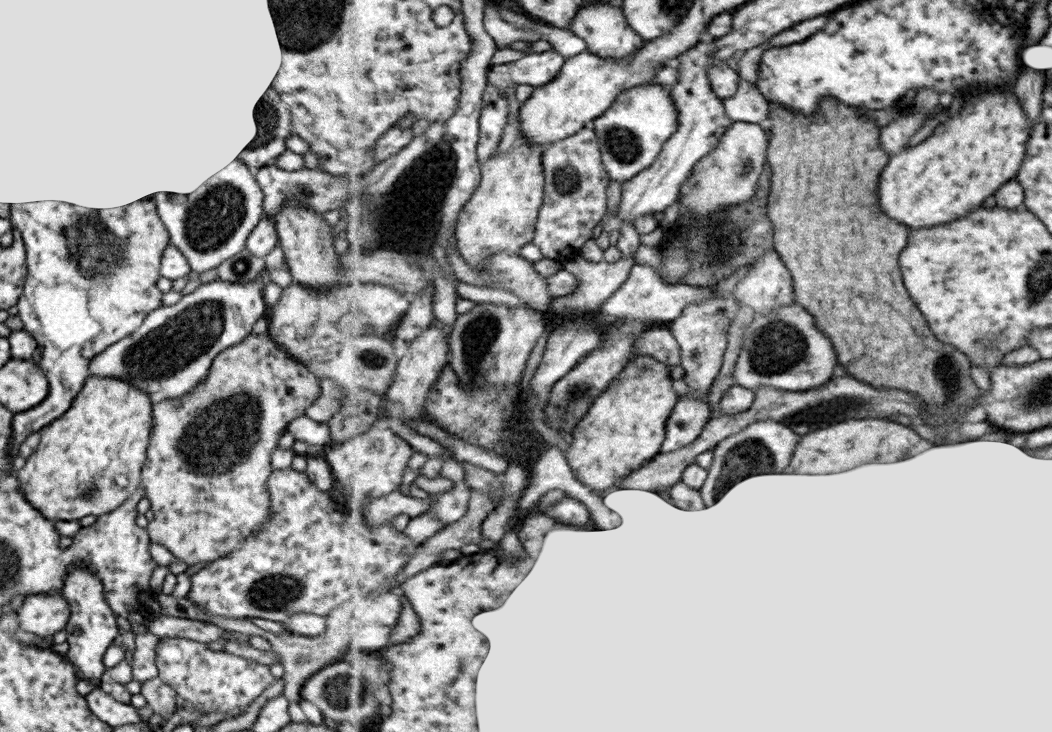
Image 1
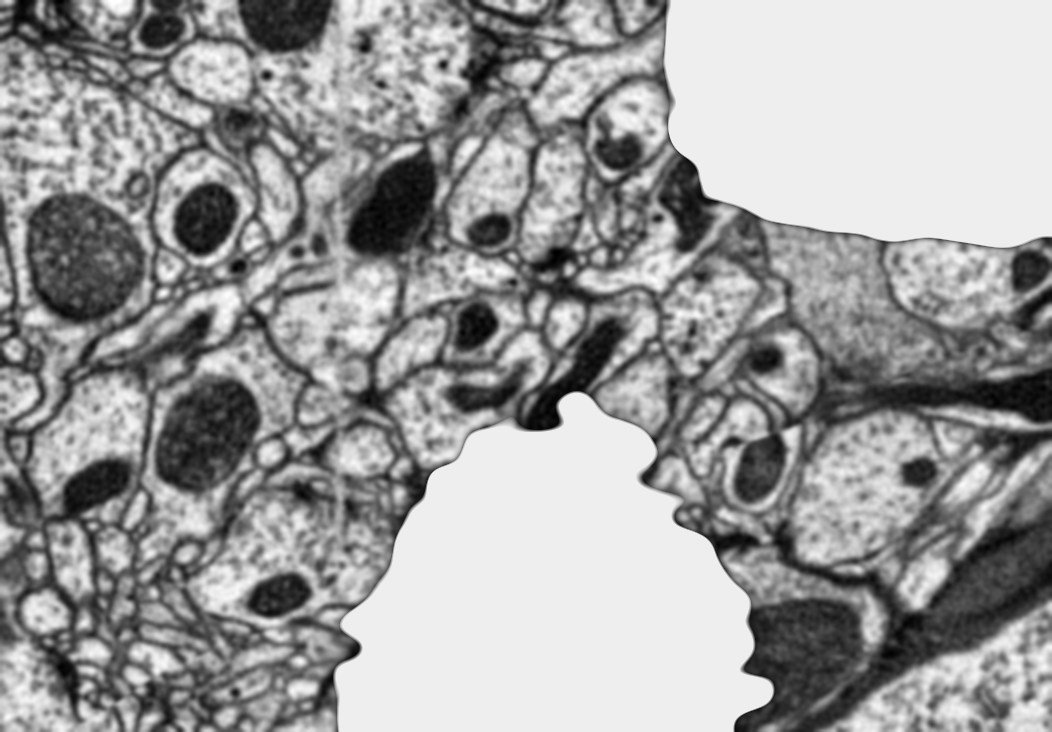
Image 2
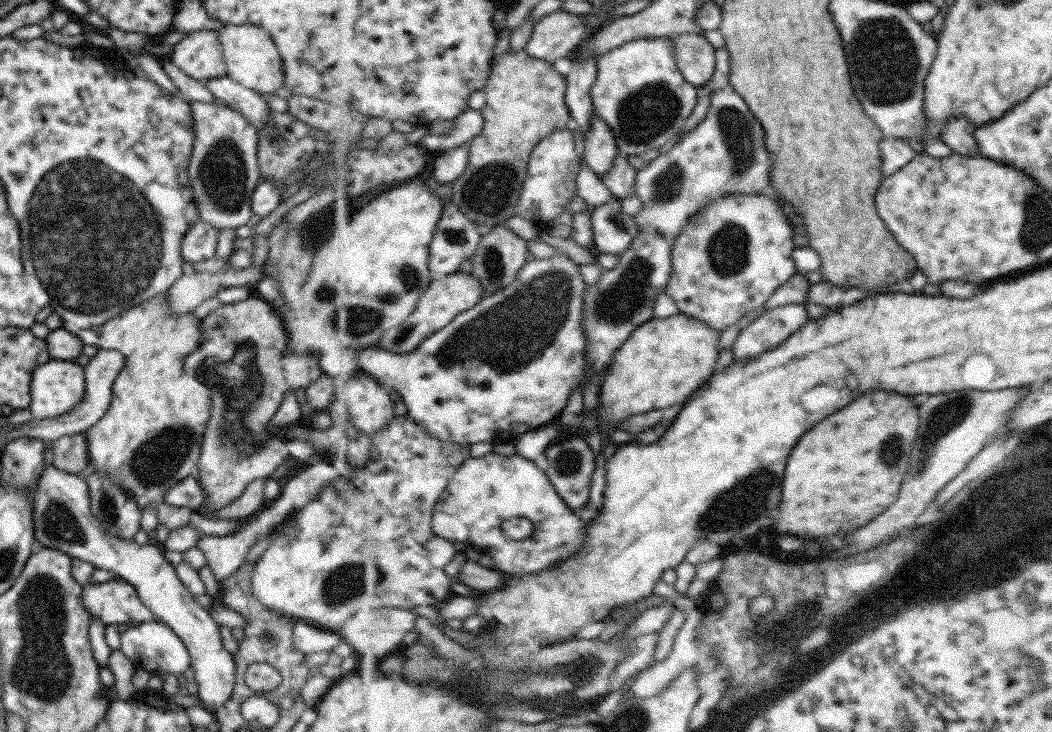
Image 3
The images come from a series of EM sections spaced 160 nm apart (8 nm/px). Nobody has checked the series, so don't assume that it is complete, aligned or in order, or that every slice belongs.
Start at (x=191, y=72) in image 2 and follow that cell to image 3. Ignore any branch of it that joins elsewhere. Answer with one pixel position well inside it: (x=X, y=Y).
(x=251, y=58)

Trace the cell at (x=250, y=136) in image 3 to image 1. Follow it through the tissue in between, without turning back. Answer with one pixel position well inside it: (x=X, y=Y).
(x=222, y=204)

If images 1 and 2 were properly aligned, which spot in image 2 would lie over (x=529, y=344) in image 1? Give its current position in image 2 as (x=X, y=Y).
(x=513, y=351)

